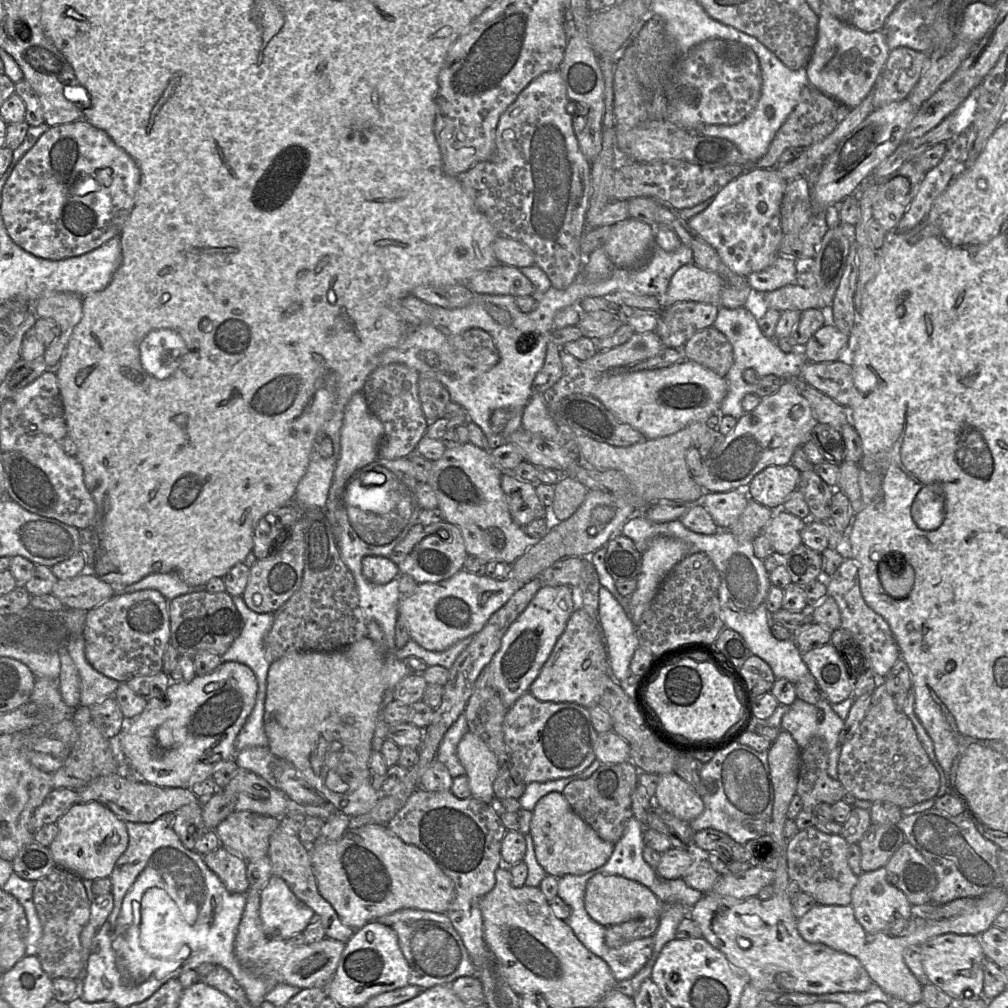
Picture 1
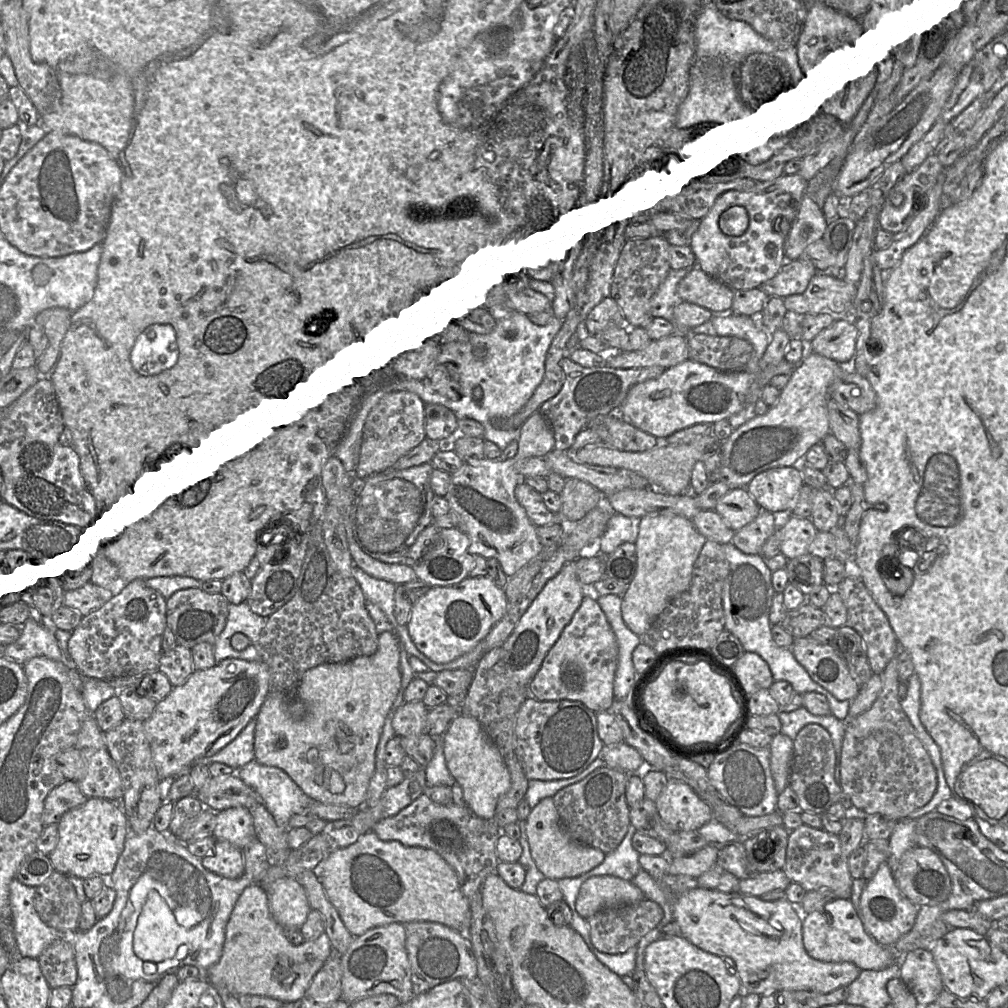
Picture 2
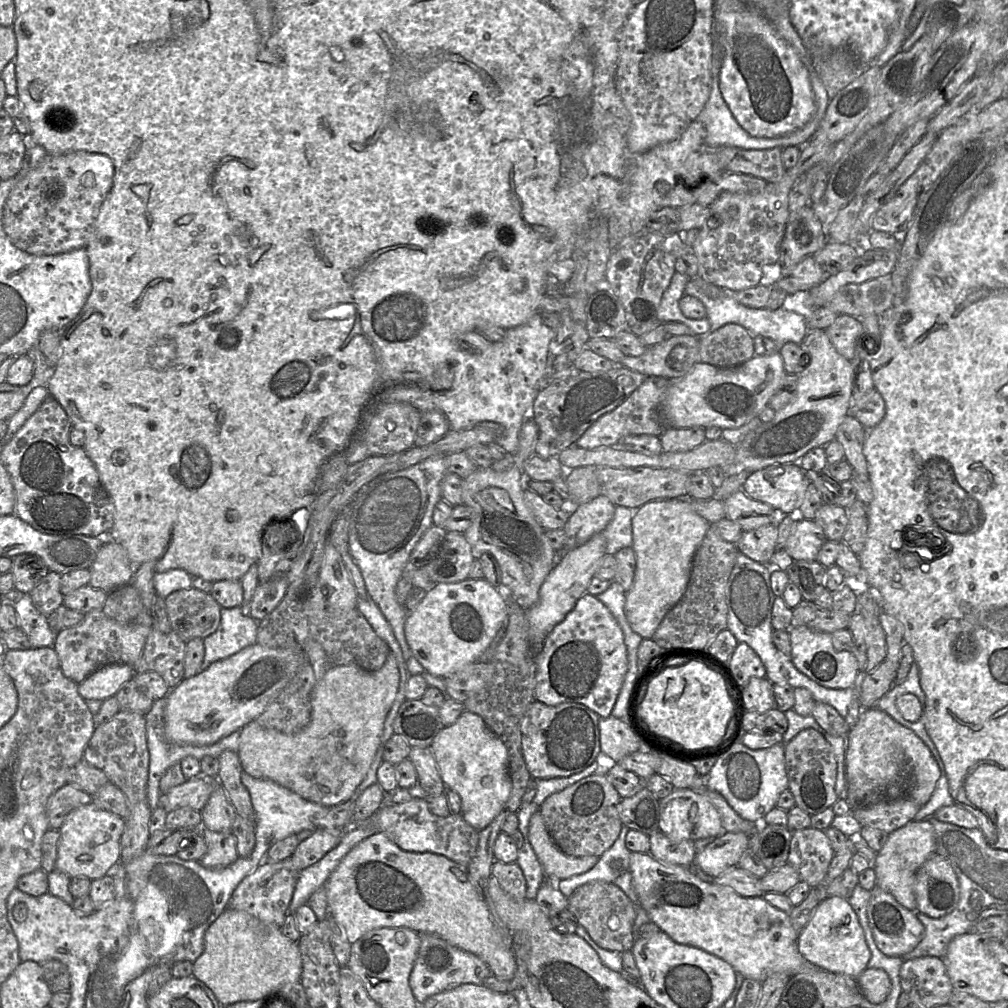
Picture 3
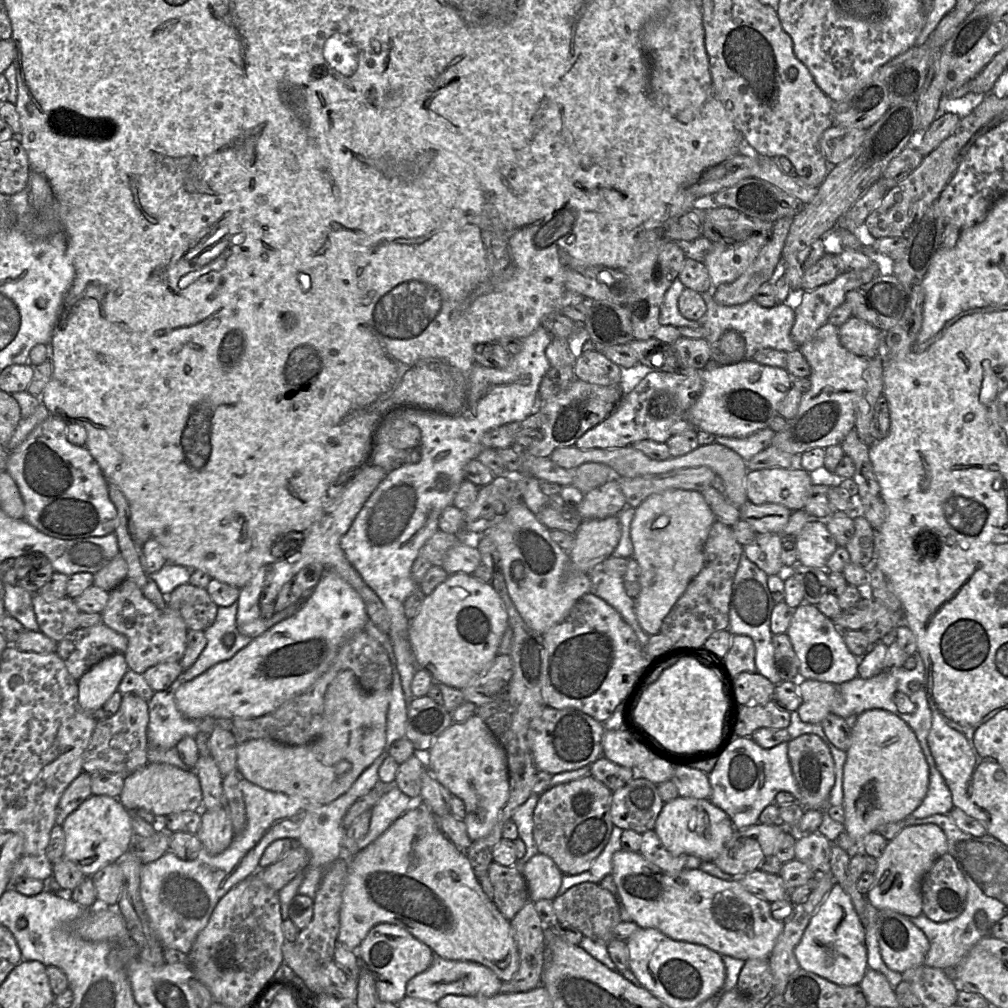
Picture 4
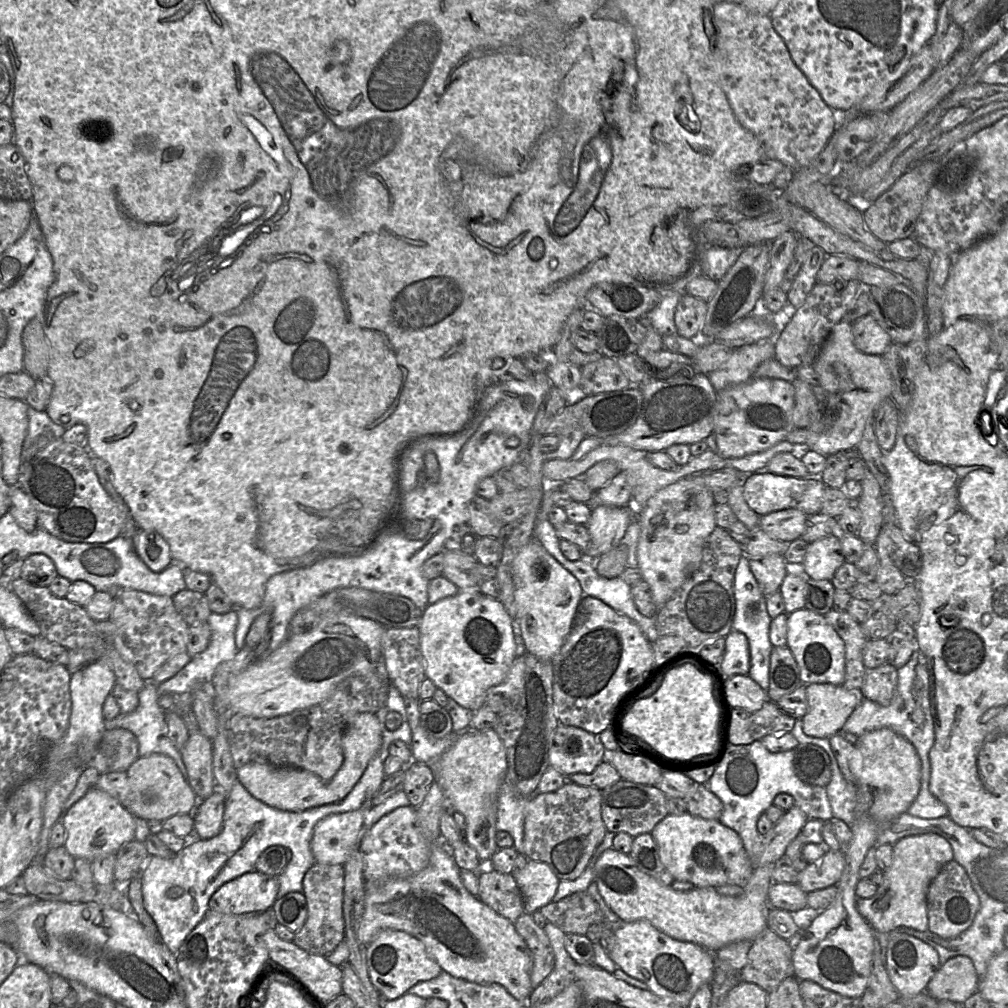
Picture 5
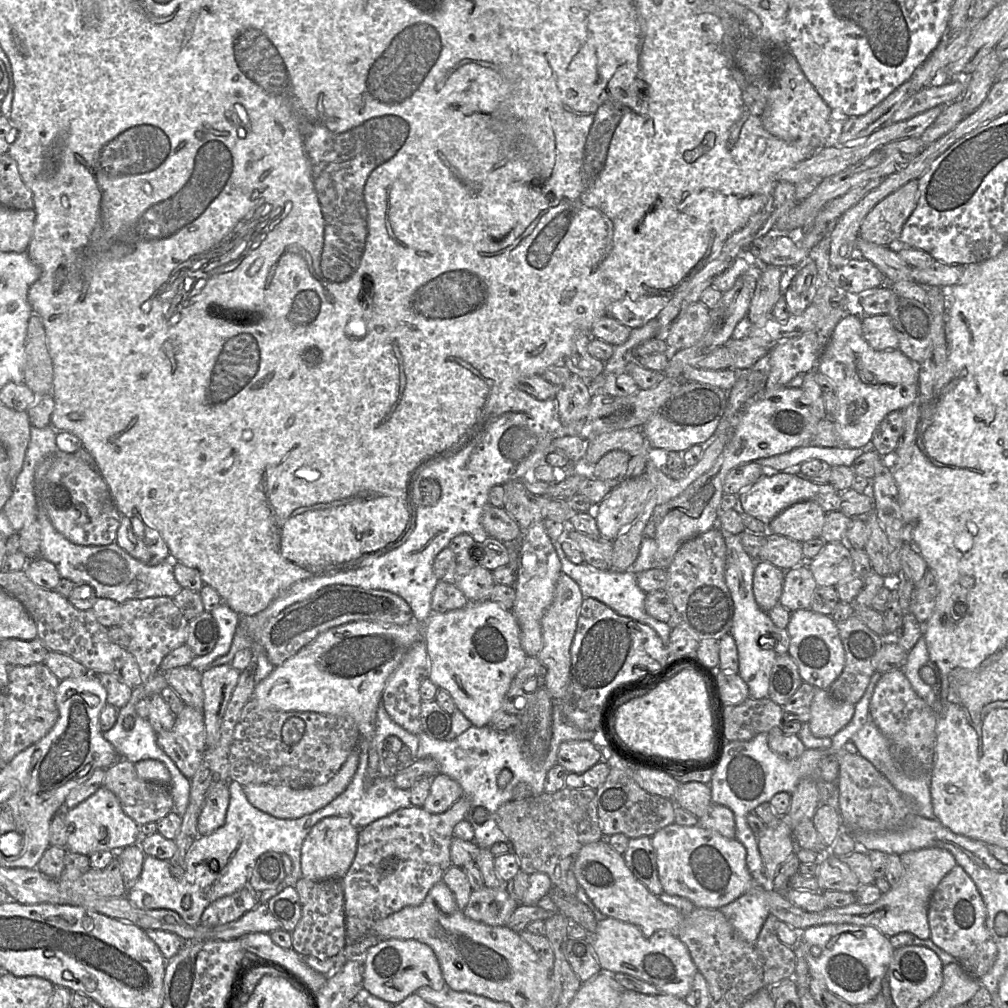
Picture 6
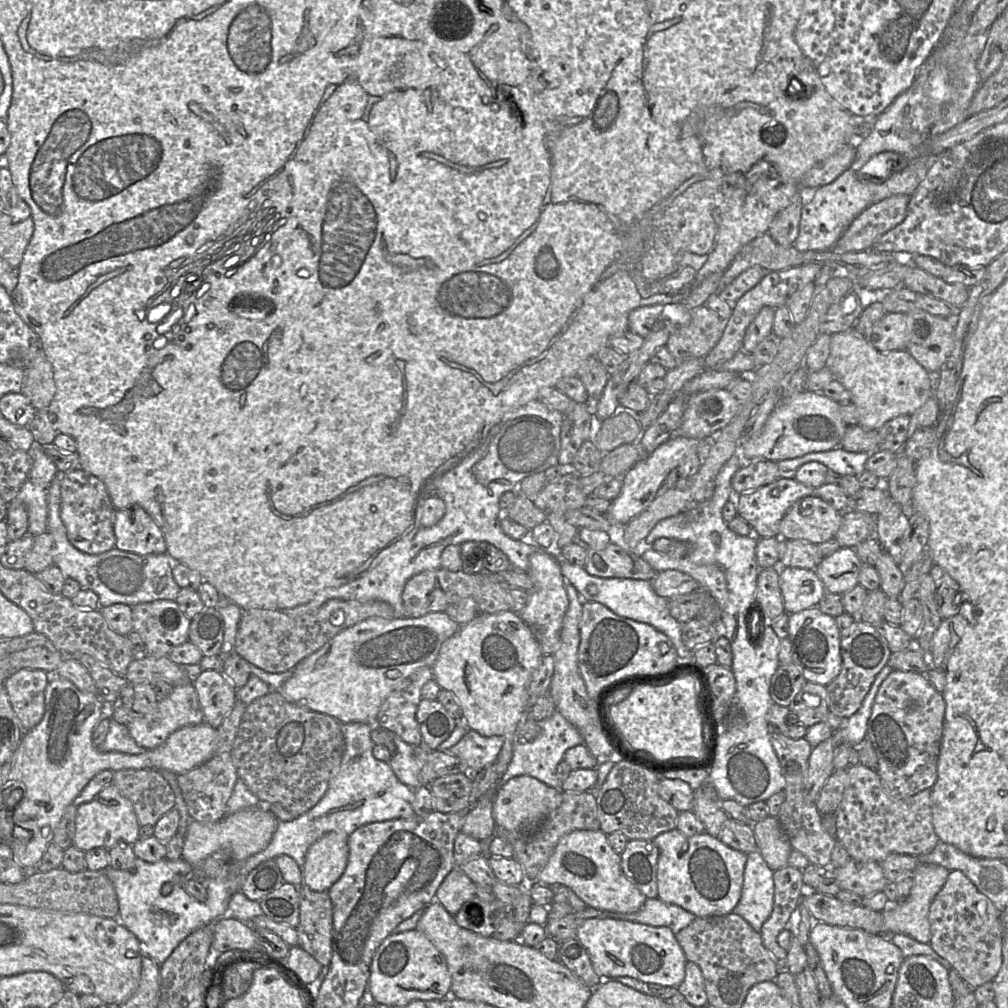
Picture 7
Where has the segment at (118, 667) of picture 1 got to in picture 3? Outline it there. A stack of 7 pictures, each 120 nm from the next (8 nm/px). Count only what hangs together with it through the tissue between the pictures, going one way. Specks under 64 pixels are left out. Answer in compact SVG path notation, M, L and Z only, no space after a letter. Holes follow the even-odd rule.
M145 562L135 566L134 578L131 582L138 591L145 607L139 614L136 623L123 624L105 615L102 609L92 610L85 614L78 625L64 628L56 634L53 649L55 650L63 674L79 684L97 669L123 663L133 666L140 658L146 639L153 627L152 608L156 597L153 576L155 568L153 562Z

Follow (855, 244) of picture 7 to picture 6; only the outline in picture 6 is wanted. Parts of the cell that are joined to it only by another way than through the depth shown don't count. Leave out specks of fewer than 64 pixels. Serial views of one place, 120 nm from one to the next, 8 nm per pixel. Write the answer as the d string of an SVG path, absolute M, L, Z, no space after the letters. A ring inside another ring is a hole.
M913 179L885 197L863 219L859 236L883 246L898 240L917 205L918 195L918 179Z

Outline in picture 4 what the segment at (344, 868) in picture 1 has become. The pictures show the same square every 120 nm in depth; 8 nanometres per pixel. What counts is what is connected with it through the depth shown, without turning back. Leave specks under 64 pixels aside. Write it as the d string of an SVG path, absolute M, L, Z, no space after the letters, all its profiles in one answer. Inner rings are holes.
M423 801L397 818L379 837L347 861L337 944L357 951L368 932L380 923L401 927L426 944L436 956L484 965L502 982L511 980L518 971L520 958L510 922L482 891L466 853L459 851L443 835L438 818Z

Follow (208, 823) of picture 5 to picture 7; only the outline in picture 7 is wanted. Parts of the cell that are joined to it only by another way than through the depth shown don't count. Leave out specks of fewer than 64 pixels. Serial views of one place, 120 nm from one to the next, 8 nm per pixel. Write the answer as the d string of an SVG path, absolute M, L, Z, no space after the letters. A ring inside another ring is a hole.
M231 753L214 754L205 763L179 774L177 781L188 813L194 821L206 824L222 819L226 815L226 804L237 781L237 773Z

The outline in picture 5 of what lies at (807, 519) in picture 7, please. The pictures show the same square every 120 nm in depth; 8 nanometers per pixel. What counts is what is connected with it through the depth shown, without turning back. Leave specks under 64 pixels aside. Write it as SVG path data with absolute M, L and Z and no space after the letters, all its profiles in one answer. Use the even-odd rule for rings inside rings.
M794 508L774 511L760 516L759 528L775 539L792 542L801 538L807 517L804 512Z

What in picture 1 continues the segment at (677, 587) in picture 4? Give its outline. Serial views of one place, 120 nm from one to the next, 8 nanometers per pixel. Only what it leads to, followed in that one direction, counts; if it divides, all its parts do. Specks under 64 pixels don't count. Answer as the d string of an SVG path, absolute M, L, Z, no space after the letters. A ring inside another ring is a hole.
M658 536L648 542L641 556L637 587L629 596L629 617L635 627L667 574L688 555L688 545L680 539Z

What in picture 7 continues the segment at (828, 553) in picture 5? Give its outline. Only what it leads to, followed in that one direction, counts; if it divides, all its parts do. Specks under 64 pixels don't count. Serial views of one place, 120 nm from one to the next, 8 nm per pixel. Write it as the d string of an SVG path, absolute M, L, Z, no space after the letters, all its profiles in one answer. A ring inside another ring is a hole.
M840 547L832 555L824 557L814 570L826 592L842 595L859 584L862 564L854 548Z

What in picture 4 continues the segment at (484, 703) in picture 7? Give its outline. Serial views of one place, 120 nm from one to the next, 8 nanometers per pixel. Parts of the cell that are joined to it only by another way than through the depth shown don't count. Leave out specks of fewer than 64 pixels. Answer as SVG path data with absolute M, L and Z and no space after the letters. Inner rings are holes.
M458 573L425 596L420 613L409 622L408 639L417 666L431 675L433 683L462 690L495 659L508 627L507 612L494 587Z

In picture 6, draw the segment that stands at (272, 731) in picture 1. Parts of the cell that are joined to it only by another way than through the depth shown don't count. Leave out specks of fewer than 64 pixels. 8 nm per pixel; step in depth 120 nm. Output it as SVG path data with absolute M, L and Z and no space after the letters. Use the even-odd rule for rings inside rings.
M354 748L336 775L323 785L299 790L286 786L272 786L268 784L254 783L242 787L248 801L257 809L279 819L298 819L325 807L345 791L357 770L359 756L359 749Z

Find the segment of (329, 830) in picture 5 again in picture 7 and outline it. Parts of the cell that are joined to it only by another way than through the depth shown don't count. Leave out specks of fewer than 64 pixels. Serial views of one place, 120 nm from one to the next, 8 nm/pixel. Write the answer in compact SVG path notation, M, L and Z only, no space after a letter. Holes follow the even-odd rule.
M328 832L310 846L302 868L304 885L315 892L328 892L339 880L348 863L348 836Z

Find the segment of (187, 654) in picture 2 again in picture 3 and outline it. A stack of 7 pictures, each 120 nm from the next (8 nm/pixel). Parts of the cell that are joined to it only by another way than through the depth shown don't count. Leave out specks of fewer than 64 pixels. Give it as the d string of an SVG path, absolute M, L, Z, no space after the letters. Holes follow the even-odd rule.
M152 628L139 660L132 666L134 673L155 671L172 689L184 679L186 642L173 630L161 633Z

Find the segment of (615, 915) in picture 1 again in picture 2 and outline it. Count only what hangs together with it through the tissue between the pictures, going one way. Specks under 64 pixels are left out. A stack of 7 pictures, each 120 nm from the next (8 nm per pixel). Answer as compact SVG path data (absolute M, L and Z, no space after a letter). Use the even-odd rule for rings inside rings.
M610 875L593 876L581 885L575 909L580 916L587 919L600 910L635 904L644 899L643 892L630 881Z

